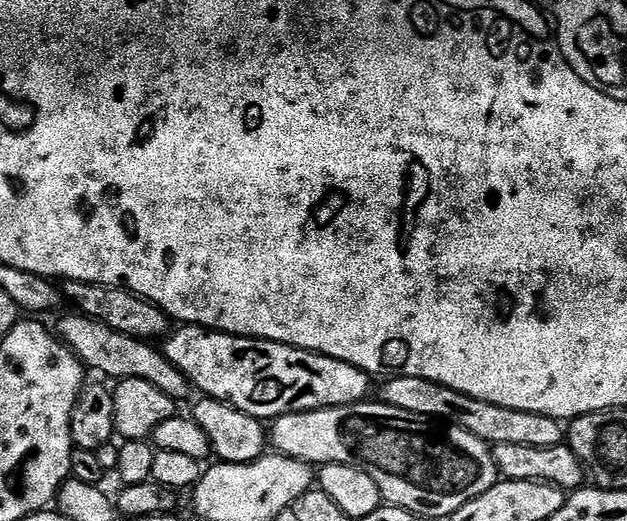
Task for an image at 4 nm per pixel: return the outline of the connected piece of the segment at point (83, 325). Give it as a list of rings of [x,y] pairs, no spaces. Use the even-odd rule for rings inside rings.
[[[78,312],[72,314],[49,313],[44,320],[45,326],[65,346],[71,347],[74,355],[80,359],[85,367],[97,370],[105,379],[119,380],[121,378],[137,378],[138,380],[150,380],[154,388],[162,388],[166,396],[177,400],[183,400],[188,393],[193,393],[194,387],[188,381],[180,369],[165,356],[163,349],[156,350],[151,341],[131,338],[106,324],[102,324],[93,318],[87,318]]]

